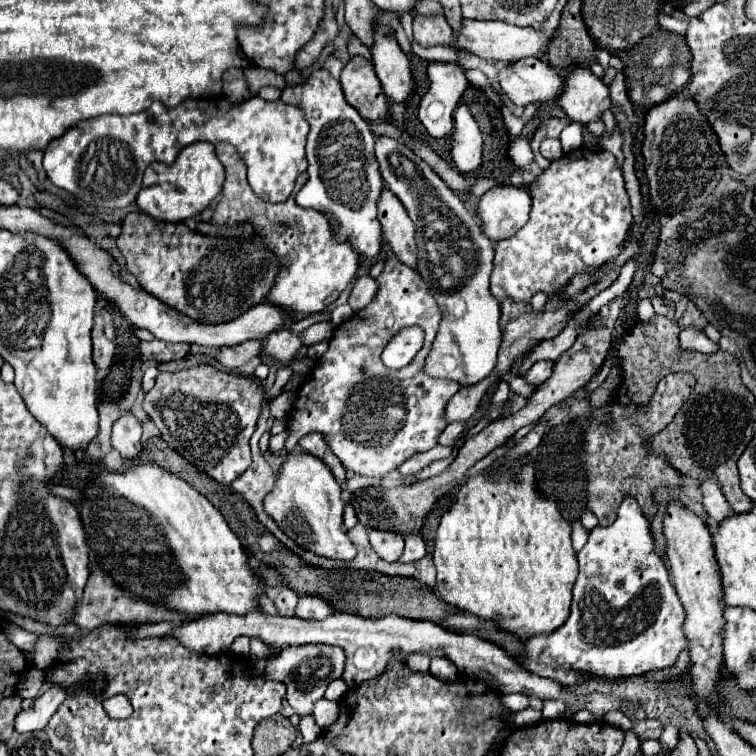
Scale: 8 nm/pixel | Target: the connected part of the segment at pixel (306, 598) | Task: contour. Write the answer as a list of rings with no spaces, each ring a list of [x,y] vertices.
[[[303,594],[299,598],[299,604],[295,608],[295,616],[299,618],[313,618],[313,620],[323,620],[327,616],[335,614],[333,604],[317,594]]]

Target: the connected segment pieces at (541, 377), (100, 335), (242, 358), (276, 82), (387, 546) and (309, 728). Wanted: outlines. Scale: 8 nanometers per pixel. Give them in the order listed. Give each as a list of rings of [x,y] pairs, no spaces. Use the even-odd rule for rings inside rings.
[[[539,360],[535,362],[527,372],[525,372],[525,380],[533,386],[539,386],[541,382],[545,382],[549,376],[551,376],[551,370],[553,370],[553,362],[551,360]]]
[[[101,314],[95,316],[91,338],[93,338],[93,362],[95,362],[95,366],[97,368],[111,366],[111,360],[113,360],[113,354],[115,354],[115,344],[105,338]]]
[[[249,340],[249,342],[243,342],[239,346],[221,348],[221,354],[217,356],[217,360],[229,370],[237,370],[237,368],[245,366],[251,358],[259,356],[261,352],[263,352],[263,342],[261,340]]]
[[[251,66],[251,68],[245,68],[245,76],[247,76],[247,82],[251,86],[251,90],[257,94],[259,88],[263,86],[277,86],[277,88],[285,88],[285,76],[283,74],[277,74],[275,70],[267,70],[267,68],[257,68],[257,66]]]
[[[371,530],[369,532],[369,542],[373,550],[387,562],[395,562],[403,554],[405,540],[397,532],[385,532],[385,530]]]
[[[305,716],[305,718],[301,718],[299,730],[301,730],[305,742],[313,742],[313,740],[317,740],[317,738],[321,736],[321,728],[315,724],[315,718],[313,718],[313,716]]]

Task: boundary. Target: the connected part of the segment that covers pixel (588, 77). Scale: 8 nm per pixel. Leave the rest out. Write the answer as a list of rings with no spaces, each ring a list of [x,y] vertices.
[[[575,66],[565,74],[565,94],[559,104],[575,122],[601,122],[603,112],[611,108],[611,92],[591,70]]]

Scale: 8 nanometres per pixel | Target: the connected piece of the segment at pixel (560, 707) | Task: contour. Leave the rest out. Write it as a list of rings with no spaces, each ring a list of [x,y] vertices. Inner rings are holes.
[[[549,700],[549,702],[543,702],[543,718],[547,720],[557,720],[557,718],[563,718],[567,706],[563,702],[557,702],[557,700]]]

